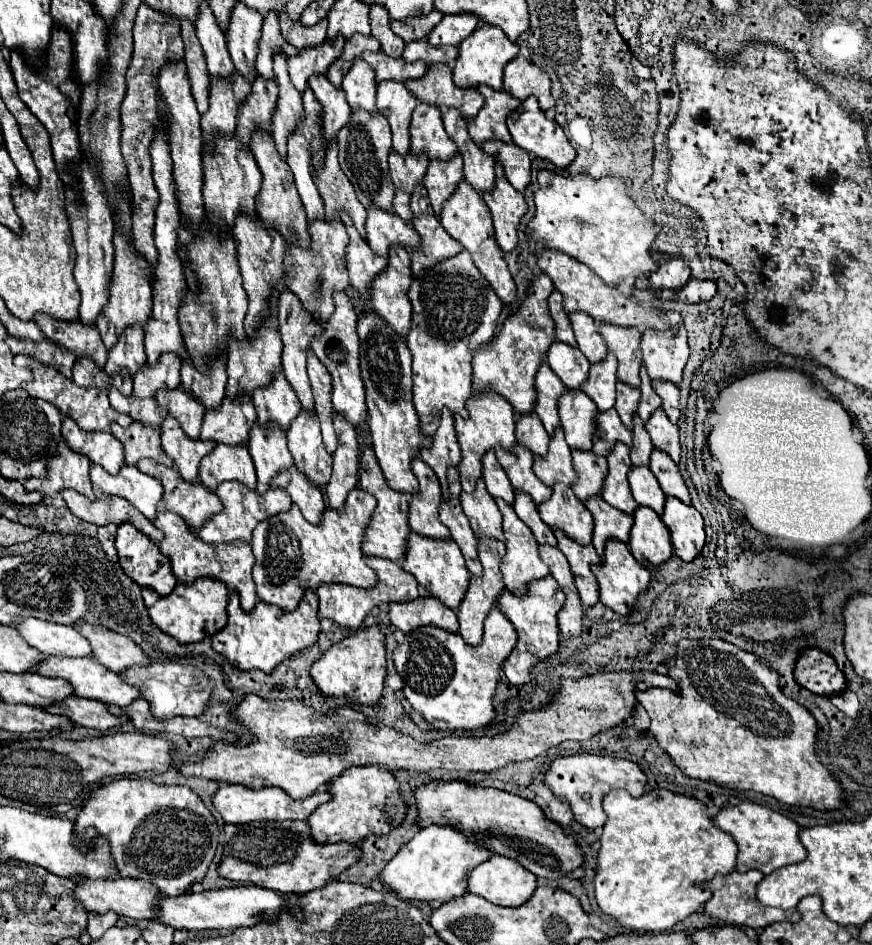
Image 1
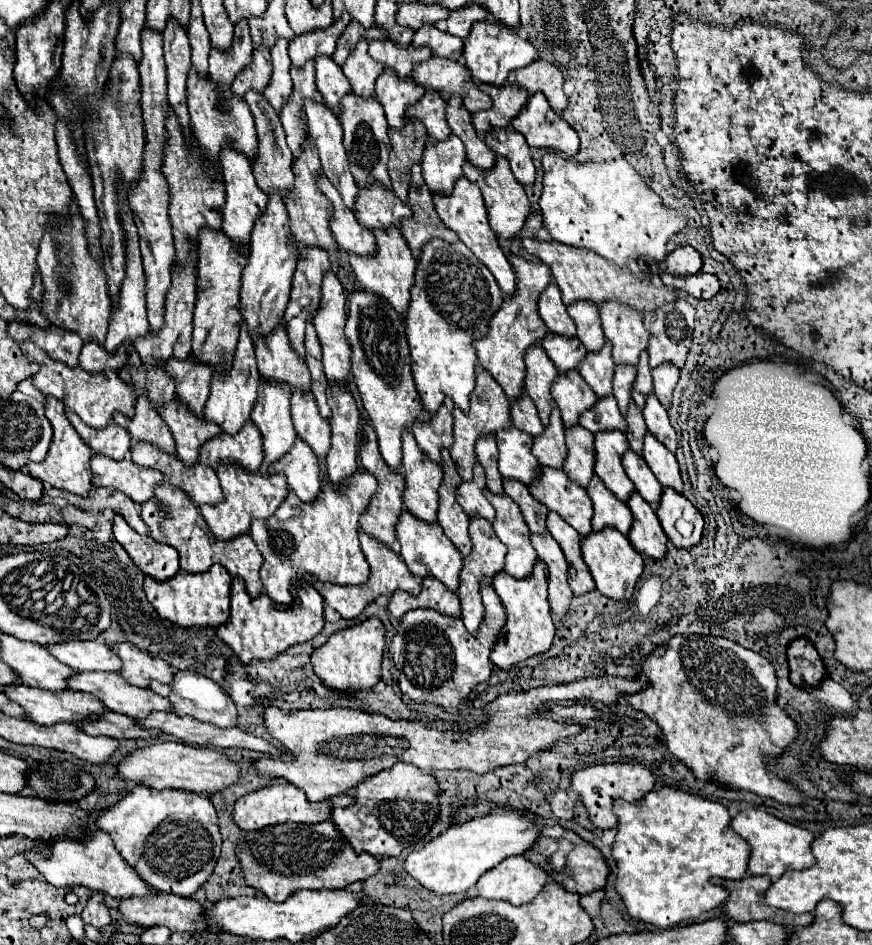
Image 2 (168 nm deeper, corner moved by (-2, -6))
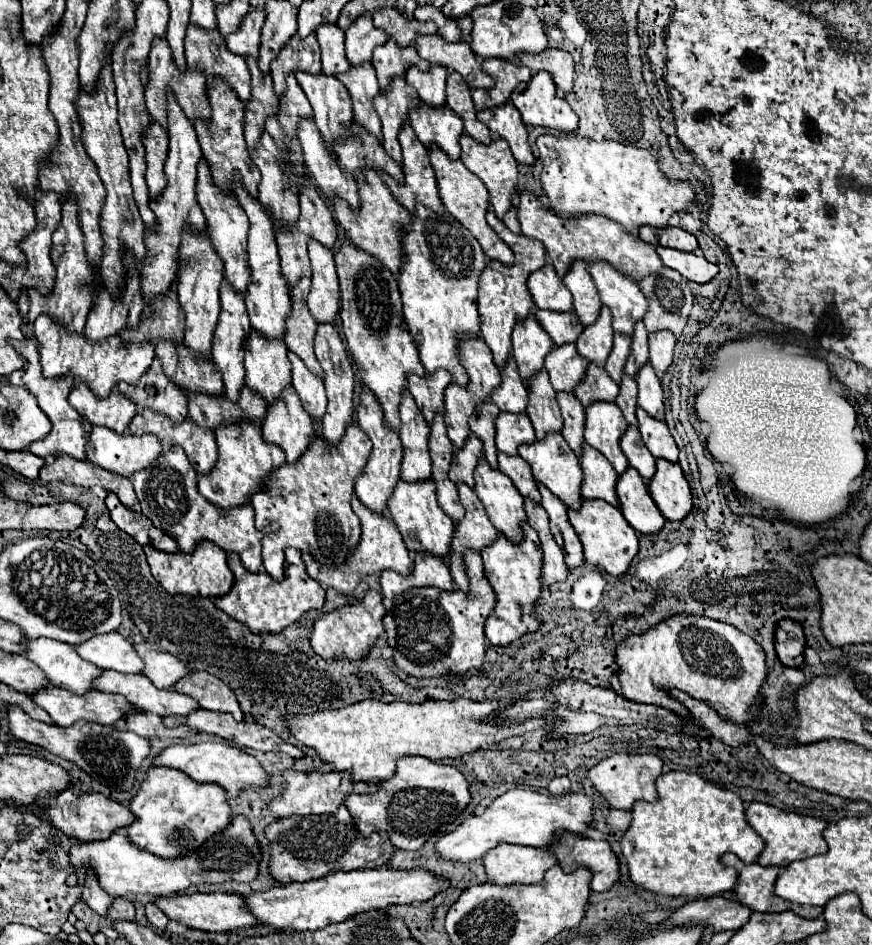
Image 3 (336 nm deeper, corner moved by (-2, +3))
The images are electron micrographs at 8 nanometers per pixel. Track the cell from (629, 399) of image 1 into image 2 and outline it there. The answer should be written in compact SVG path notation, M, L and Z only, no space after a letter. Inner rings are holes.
M620 364L616 366L614 372L614 384L612 384L612 394L618 400L618 408L622 414L626 414L626 408L632 400L630 392L632 392L632 384L634 384L634 376L636 376L636 368L628 366L628 364Z

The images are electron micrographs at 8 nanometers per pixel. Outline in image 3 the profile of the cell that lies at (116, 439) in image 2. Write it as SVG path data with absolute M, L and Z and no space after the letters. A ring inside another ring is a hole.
M76 383L68 403L90 423L90 425L102 425L110 427L112 431L124 433L130 419L136 413L136 407L130 399L122 399L118 391L112 391L108 399L98 399L90 393L90 389L84 383Z

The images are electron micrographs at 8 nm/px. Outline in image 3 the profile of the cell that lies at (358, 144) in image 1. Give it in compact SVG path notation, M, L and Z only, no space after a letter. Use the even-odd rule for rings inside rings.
M364 63L360 67L350 67L350 71L338 75L338 81L342 81L348 89L356 125L372 133L382 143L382 125L378 113L374 111L374 97L380 93L374 67L370 63Z

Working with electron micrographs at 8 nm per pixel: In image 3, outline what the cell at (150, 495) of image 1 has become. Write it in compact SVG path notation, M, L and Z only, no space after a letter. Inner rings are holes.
M92 427L86 445L90 463L122 477L132 477L136 471L142 471L142 467L148 467L160 453L162 447L154 435L118 435L108 427Z

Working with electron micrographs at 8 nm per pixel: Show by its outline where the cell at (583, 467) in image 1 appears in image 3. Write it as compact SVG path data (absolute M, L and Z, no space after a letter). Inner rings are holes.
M558 393L560 411L564 417L562 437L570 445L570 449L576 453L576 457L582 457L582 445L584 445L584 407L578 403L576 395L572 393Z

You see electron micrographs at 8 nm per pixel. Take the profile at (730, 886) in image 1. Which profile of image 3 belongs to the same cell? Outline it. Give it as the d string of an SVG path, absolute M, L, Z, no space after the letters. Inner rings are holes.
M734 853L722 857L726 867L738 869L736 897L742 905L760 913L782 913L782 911L800 911L798 905L784 901L774 895L774 881L778 877L778 867L762 867L758 863L742 863Z

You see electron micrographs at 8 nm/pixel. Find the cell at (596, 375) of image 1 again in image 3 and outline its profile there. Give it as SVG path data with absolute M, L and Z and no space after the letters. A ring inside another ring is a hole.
M602 307L600 317L594 325L586 327L584 333L578 337L576 347L578 353L588 359L590 363L596 363L598 367L604 367L610 351L612 351L612 317L610 311L606 311L606 307Z

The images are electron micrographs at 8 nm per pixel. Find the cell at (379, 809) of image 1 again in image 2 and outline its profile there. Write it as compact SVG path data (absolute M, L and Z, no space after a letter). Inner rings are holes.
M398 762L390 770L358 784L356 804L336 808L332 812L332 822L348 838L356 852L370 852L376 858L400 856L406 846L424 838L438 820L438 794L438 780L430 772L422 772L408 762Z

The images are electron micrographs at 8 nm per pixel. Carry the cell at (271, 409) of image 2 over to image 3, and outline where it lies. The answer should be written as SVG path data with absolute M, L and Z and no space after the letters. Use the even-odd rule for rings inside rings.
M252 331L244 349L246 387L258 393L268 405L274 405L282 397L282 391L292 385L286 345L262 339L262 335L254 335Z

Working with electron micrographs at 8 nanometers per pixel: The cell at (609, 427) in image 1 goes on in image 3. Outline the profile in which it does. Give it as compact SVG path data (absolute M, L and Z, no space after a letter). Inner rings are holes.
M590 363L586 377L576 387L574 395L580 399L580 403L584 407L590 407L590 403L596 403L596 401L614 403L618 397L618 385L610 379L610 375L606 375L606 371L602 367Z

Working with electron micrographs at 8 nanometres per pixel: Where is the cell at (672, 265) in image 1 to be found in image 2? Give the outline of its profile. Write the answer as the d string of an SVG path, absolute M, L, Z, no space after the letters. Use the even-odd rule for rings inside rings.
M678 246L676 250L672 250L666 260L662 262L664 270L670 274L680 274L680 276L688 276L688 274L696 274L702 268L702 256L692 248L692 246Z

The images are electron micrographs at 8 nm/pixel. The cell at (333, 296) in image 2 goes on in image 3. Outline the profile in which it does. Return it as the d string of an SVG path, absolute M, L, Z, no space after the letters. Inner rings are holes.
M310 241L308 253L312 261L312 287L306 301L308 309L318 323L334 325L340 311L340 285L334 255L318 241Z

